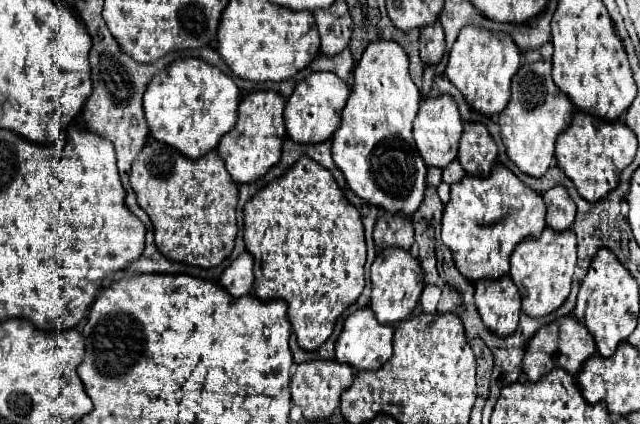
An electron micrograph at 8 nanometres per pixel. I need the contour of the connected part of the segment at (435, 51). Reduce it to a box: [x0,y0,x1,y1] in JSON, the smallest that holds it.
[420,21,444,65]

